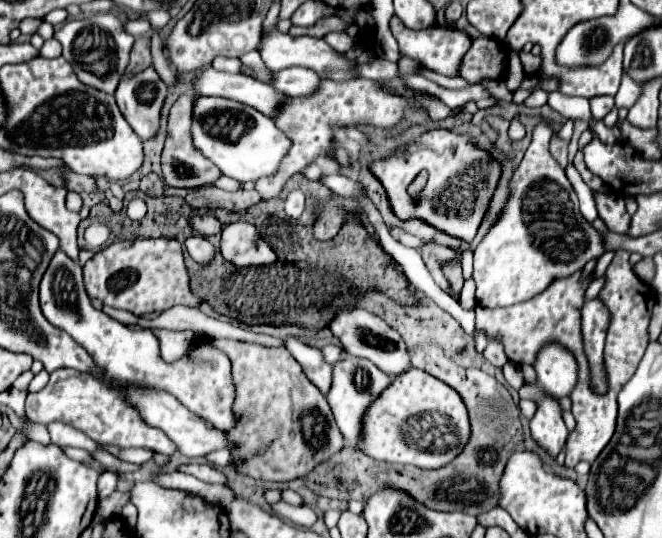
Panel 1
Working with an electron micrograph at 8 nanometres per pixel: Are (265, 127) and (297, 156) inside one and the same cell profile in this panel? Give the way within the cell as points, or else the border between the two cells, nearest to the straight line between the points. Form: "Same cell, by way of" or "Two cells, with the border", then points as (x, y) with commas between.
Two cells, with the border (275, 173), (285, 154), (290, 150), (291, 139), (286, 134), (283, 134), (283, 131), (279, 130), (278, 126), (275, 126), (275, 121), (271, 117)

